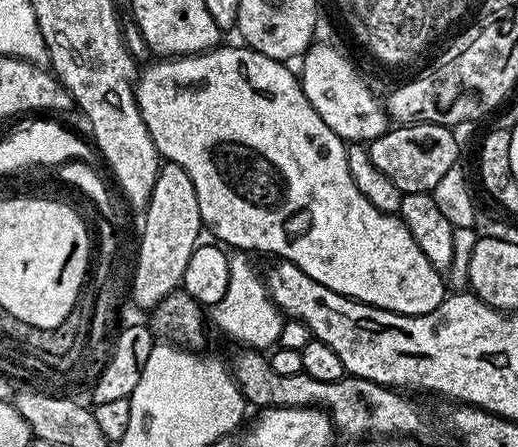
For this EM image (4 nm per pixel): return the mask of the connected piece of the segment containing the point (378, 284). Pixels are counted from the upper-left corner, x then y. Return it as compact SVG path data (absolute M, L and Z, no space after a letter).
M216 46L209 52L200 52L198 56L177 56L174 58L156 59L154 61L156 64L148 63L146 65L148 68L144 70L143 77L141 77L141 72L137 83L134 85L137 106L140 107L141 116L143 116L145 124L149 128L149 134L152 135L153 142L156 144L156 150L159 151L160 157L162 157L166 163L181 166L181 170L185 170L185 174L189 174L189 178L193 178L193 186L197 190L197 206L201 210L201 218L203 219L203 228L206 229L206 231L211 231L212 234L216 236L212 237L214 237L214 239L218 241L220 245L226 246L228 249L235 248L231 250L238 250L243 254L252 254L251 252L272 252L272 257L293 262L298 266L298 268L305 270L305 274L309 274L309 278L313 278L317 282L321 282L321 286L329 286L329 290L337 290L337 294L349 296L353 300L360 300L362 304L372 304L373 306L384 308L390 312L396 312L402 316L424 316L433 310L437 310L437 306L441 306L441 302L443 301L443 297L445 295L444 277L441 275L439 270L433 267L429 258L422 253L420 246L413 238L413 234L410 233L400 217L389 212L377 210L377 206L373 206L373 202L369 202L369 198L365 198L365 194L361 194L361 190L357 190L357 186L353 182L353 174L349 170L349 153L347 153L348 145L344 143L344 141L340 140L337 134L333 134L333 130L329 130L329 126L325 126L325 122L321 122L321 118L317 114L317 110L313 110L313 106L309 102L309 98L305 98L300 77L296 75L296 73L294 76L294 74L287 69L290 67L288 67L286 63L266 57L265 54L255 52L251 47L223 47L224 46Z

